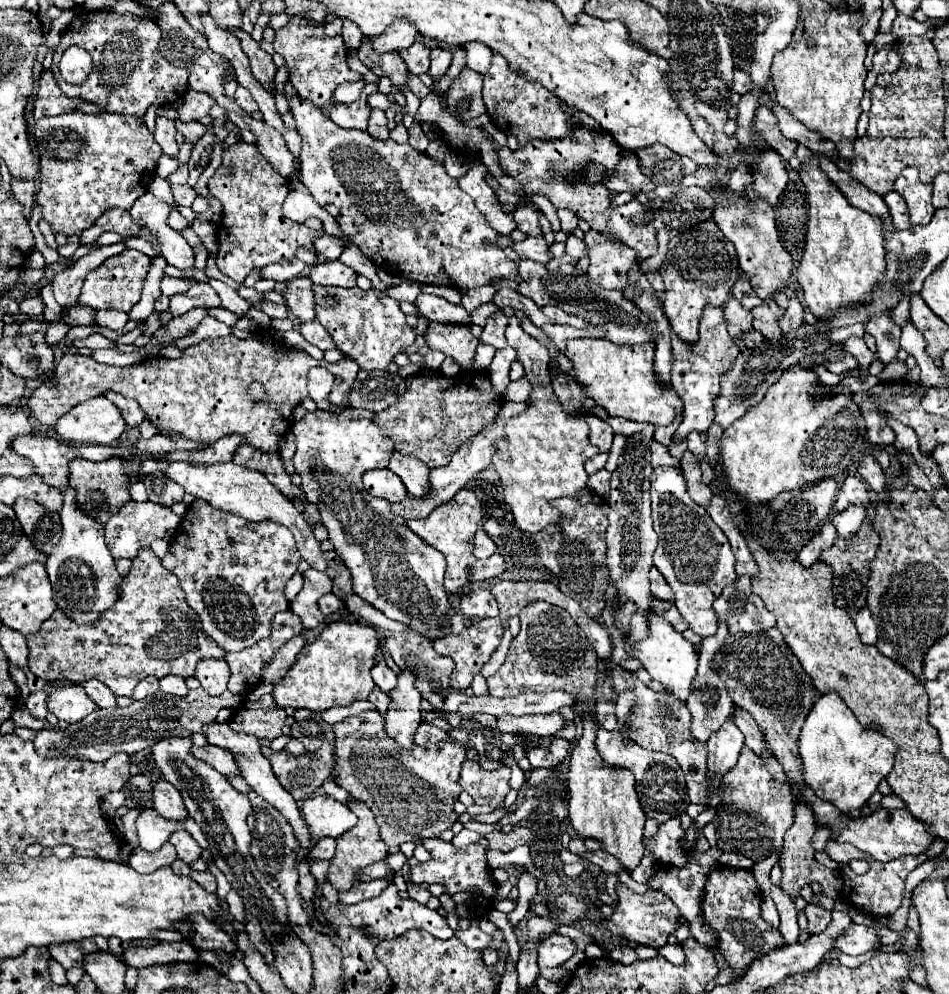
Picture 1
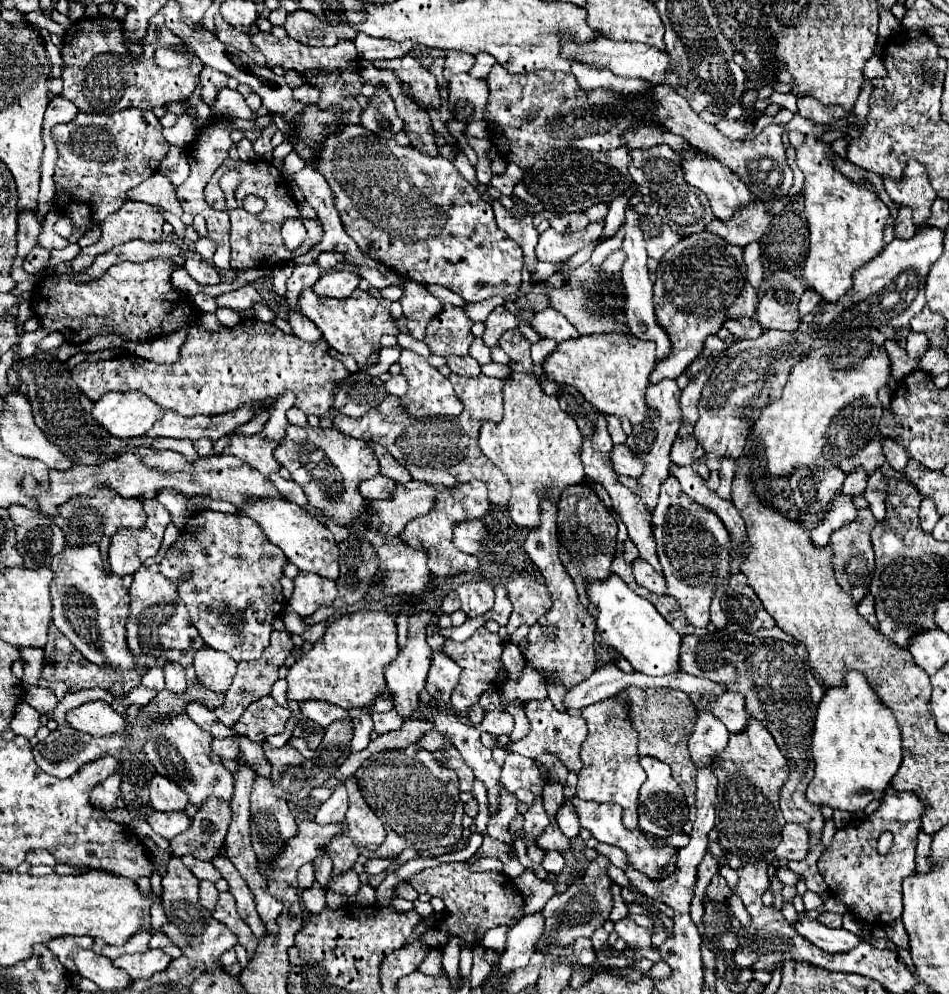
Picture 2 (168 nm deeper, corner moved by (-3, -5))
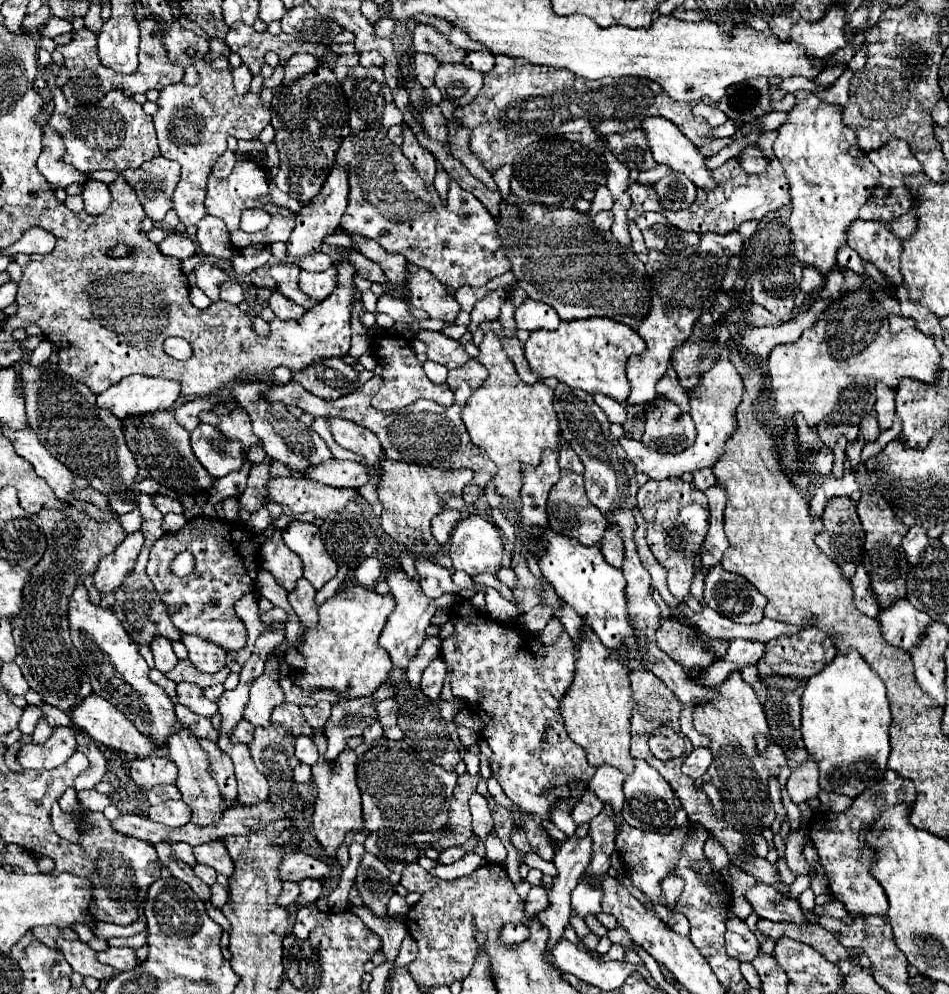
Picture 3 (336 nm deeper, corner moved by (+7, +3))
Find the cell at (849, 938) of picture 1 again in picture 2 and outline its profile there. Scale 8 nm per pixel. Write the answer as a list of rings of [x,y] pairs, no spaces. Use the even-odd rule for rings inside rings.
[[[804,913],[800,915],[800,921],[794,927],[804,939],[808,939],[810,943],[814,943],[818,949],[828,951],[828,953],[848,953],[850,949],[854,949],[862,939],[846,929],[830,929],[822,923],[818,923],[816,919],[806,917]]]

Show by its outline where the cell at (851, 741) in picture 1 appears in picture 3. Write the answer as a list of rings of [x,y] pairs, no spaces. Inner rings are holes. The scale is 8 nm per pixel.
[[[856,651],[836,655],[820,673],[812,675],[802,695],[802,739],[818,761],[820,787],[856,797],[882,781],[890,755],[890,721],[886,687]]]

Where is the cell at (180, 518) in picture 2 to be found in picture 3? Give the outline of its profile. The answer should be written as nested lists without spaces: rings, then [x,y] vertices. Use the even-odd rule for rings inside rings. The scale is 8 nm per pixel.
[[[156,495],[154,497],[154,505],[156,505],[156,509],[160,511],[160,513],[176,513],[176,515],[182,515],[184,513],[184,509],[182,509],[182,505],[178,503],[178,501],[174,501],[174,499],[170,499],[170,497],[164,497],[164,495]]]

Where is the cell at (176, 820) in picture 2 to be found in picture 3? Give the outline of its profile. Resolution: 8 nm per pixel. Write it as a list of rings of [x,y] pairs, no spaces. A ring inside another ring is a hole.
[[[164,801],[160,805],[150,807],[148,817],[168,827],[182,827],[190,823],[190,809],[188,805],[184,805],[184,801]]]

